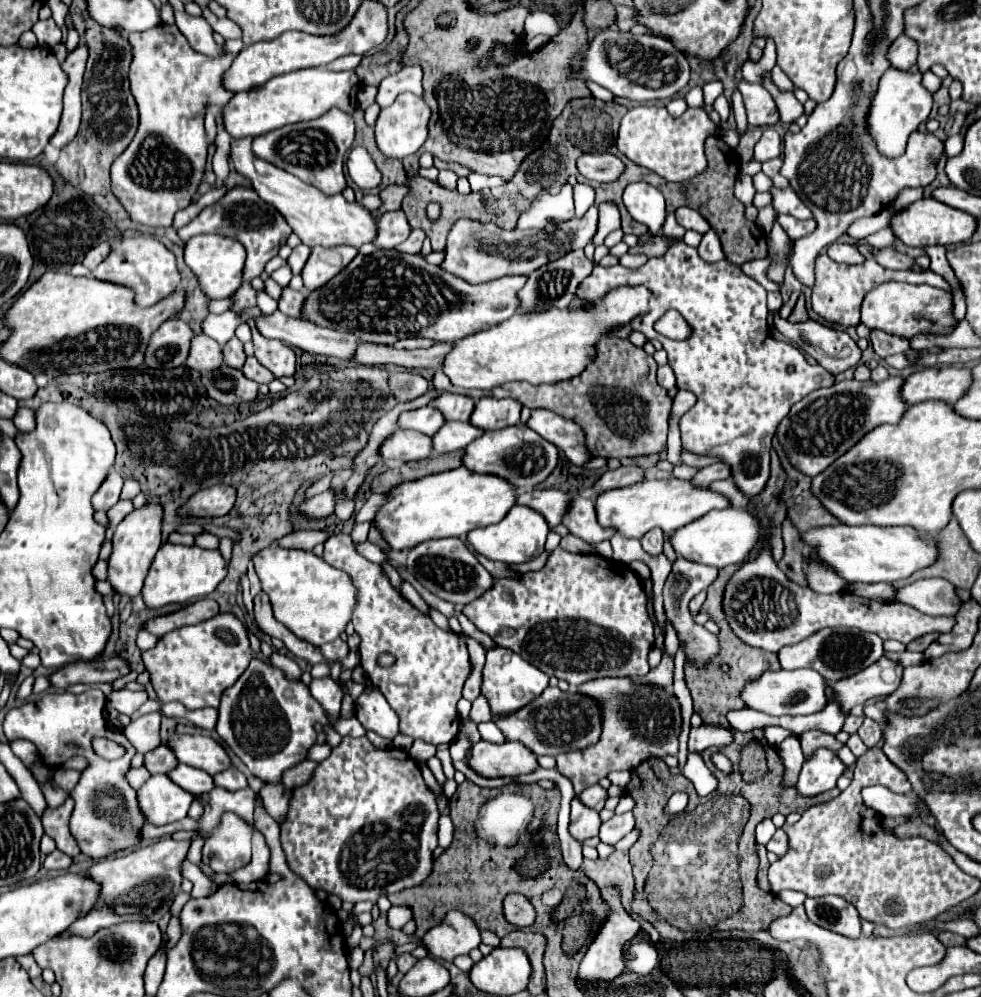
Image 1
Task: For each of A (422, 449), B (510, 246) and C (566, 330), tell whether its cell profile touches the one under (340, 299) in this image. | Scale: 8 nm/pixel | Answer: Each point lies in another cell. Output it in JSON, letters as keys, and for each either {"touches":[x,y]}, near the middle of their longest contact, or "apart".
{"A":"apart","B":{"touches":[479,283]},"C":{"touches":[484,329]}}

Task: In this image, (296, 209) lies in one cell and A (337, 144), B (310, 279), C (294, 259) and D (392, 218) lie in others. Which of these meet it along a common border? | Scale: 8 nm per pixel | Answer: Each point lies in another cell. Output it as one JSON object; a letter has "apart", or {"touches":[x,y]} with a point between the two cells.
{"A":{"touches":[289,172]},"B":{"touches":[335,245]},"C":{"touches":[306,244]},"D":{"touches":[375,232]}}

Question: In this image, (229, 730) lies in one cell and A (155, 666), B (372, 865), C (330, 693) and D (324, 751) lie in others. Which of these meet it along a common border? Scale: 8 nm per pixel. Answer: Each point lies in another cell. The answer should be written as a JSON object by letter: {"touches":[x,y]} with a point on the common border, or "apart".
{"A":{"touches":[234,683]},"B":{"touches":[353,737]},"C":{"touches":[322,705]},"D":{"touches":[310,750]}}

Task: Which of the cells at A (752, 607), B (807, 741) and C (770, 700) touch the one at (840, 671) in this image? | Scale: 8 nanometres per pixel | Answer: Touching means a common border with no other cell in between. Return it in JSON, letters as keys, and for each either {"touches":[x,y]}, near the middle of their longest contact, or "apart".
{"A":{"touches":[833,626]},"B":"apart","C":{"touches":[811,669]}}

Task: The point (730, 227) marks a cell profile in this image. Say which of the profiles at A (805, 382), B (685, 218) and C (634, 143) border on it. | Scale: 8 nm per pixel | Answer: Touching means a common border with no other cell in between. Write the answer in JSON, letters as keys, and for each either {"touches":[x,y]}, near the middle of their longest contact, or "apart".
{"A":{"touches":[731,262]},"B":{"touches":[697,211]},"C":{"touches":[674,181]}}

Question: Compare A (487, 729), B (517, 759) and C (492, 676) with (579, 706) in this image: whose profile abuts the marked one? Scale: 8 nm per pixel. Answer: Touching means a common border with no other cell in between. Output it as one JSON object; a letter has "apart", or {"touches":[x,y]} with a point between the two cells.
{"A":{"touches":[499,729]},"B":{"touches":[524,745]},"C":{"touches":[522,705]}}

